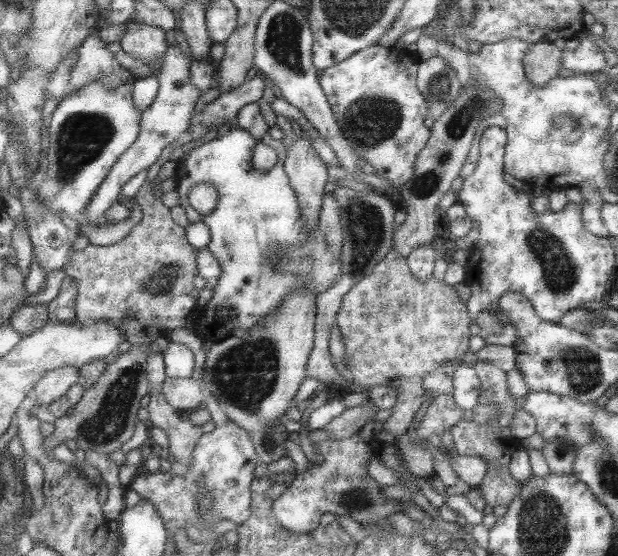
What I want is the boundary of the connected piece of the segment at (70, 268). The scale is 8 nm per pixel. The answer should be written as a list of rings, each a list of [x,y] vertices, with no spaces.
[[[165,156],[155,165],[148,168],[148,177],[143,188],[137,193],[137,202],[141,204],[143,217],[130,230],[130,233],[120,241],[107,246],[90,244],[85,250],[73,250],[70,259],[63,271],[77,281],[79,293],[77,294],[76,318],[73,320],[79,325],[91,325],[102,320],[123,327],[127,318],[134,318],[145,328],[162,326],[167,333],[179,330],[185,326],[187,316],[200,301],[200,290],[195,288],[195,278],[199,275],[196,248],[189,242],[186,227],[179,226],[171,210],[161,198],[155,196],[153,180],[159,176],[161,166],[168,161]]]

